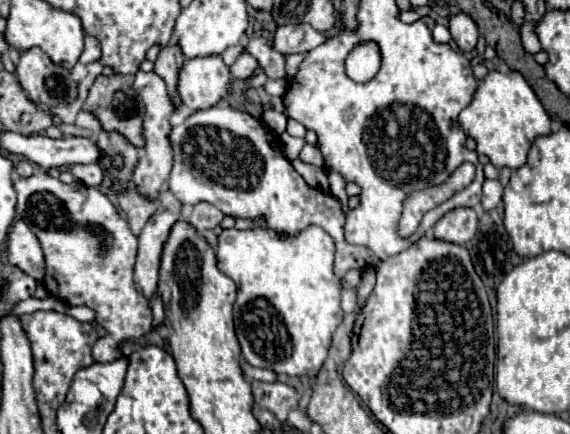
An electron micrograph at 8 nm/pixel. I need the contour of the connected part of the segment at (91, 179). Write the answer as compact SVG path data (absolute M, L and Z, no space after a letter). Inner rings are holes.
M76 164L70 172L86 186L100 186L104 180L104 170L98 164Z

